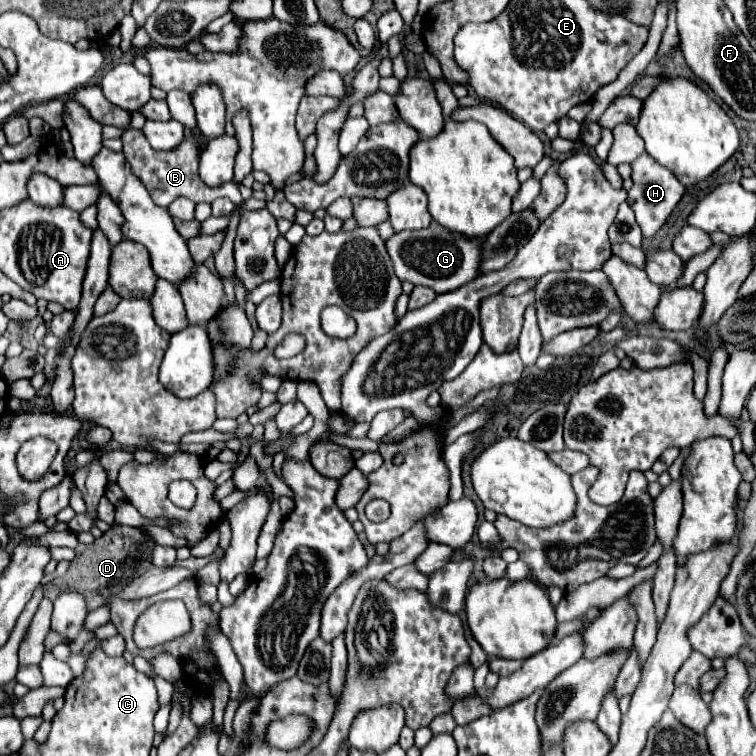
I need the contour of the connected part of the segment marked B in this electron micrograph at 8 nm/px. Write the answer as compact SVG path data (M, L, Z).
M128 128L122 136L124 142L124 156L126 162L130 164L130 170L134 170L134 176L140 178L140 182L146 186L146 190L150 190L150 196L154 198L154 204L168 208L176 198L188 198L196 204L200 202L208 202L212 204L216 198L226 196L230 198L234 204L242 202L240 190L234 182L224 182L222 186L206 186L200 176L198 176L198 154L200 154L200 142L196 140L196 136L190 136L182 142L182 146L178 146L178 150L154 150L150 148L150 144L146 142L144 134L140 130Z

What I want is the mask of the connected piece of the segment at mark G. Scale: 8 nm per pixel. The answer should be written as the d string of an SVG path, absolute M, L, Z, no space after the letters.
M432 222L428 228L422 230L398 232L386 242L386 248L394 262L394 272L402 282L408 280L414 286L428 286L436 294L456 290L478 276L480 240L470 240L462 234L454 234L438 226L438 222Z

